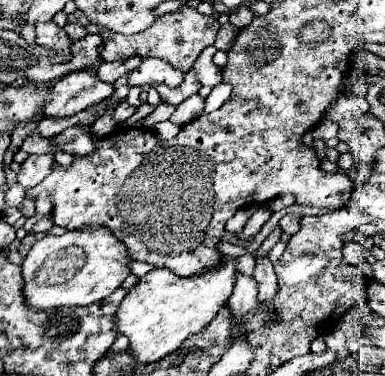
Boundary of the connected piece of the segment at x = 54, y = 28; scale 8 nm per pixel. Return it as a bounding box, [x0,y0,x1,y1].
[36,21,70,63]

